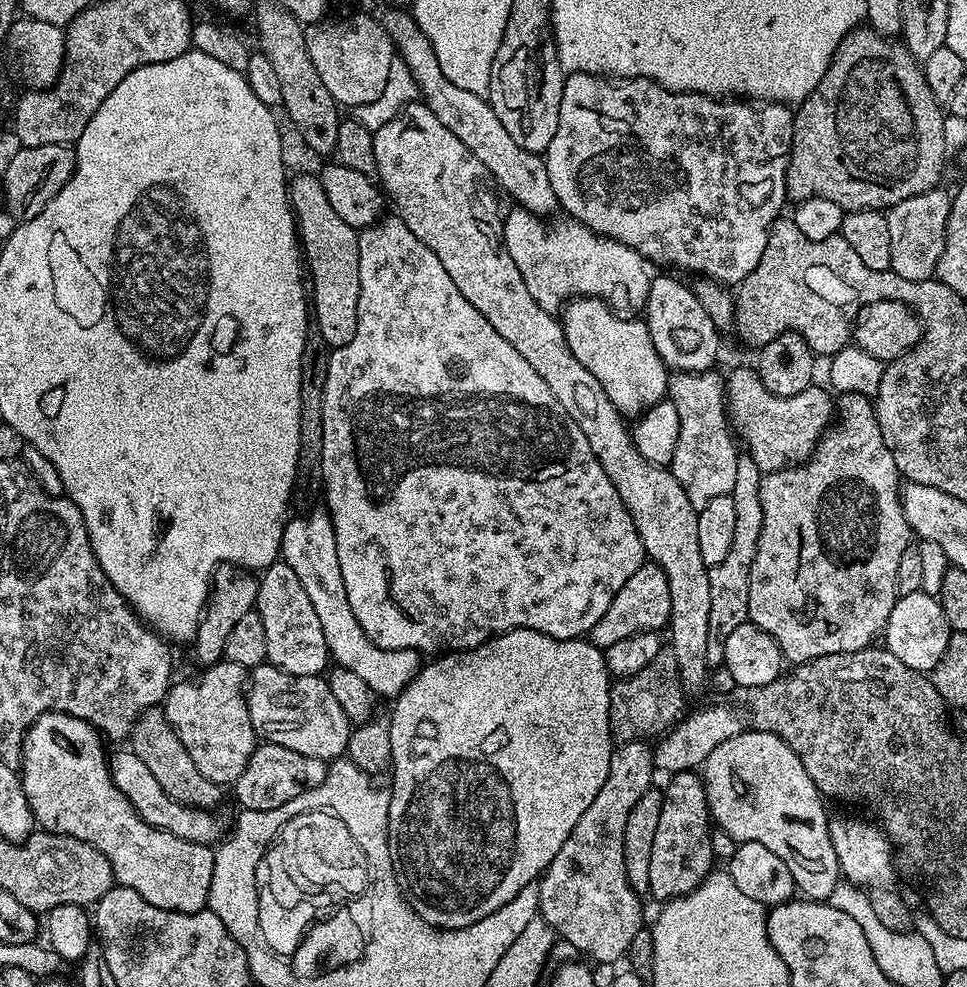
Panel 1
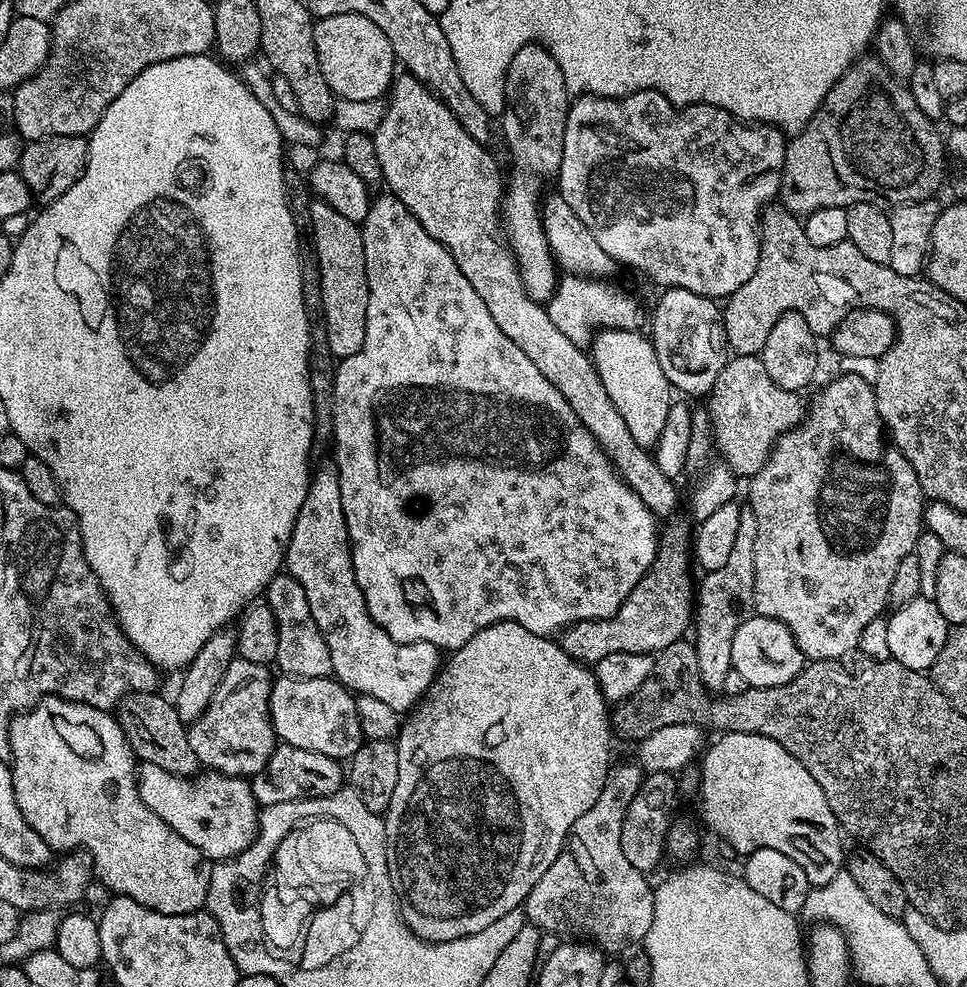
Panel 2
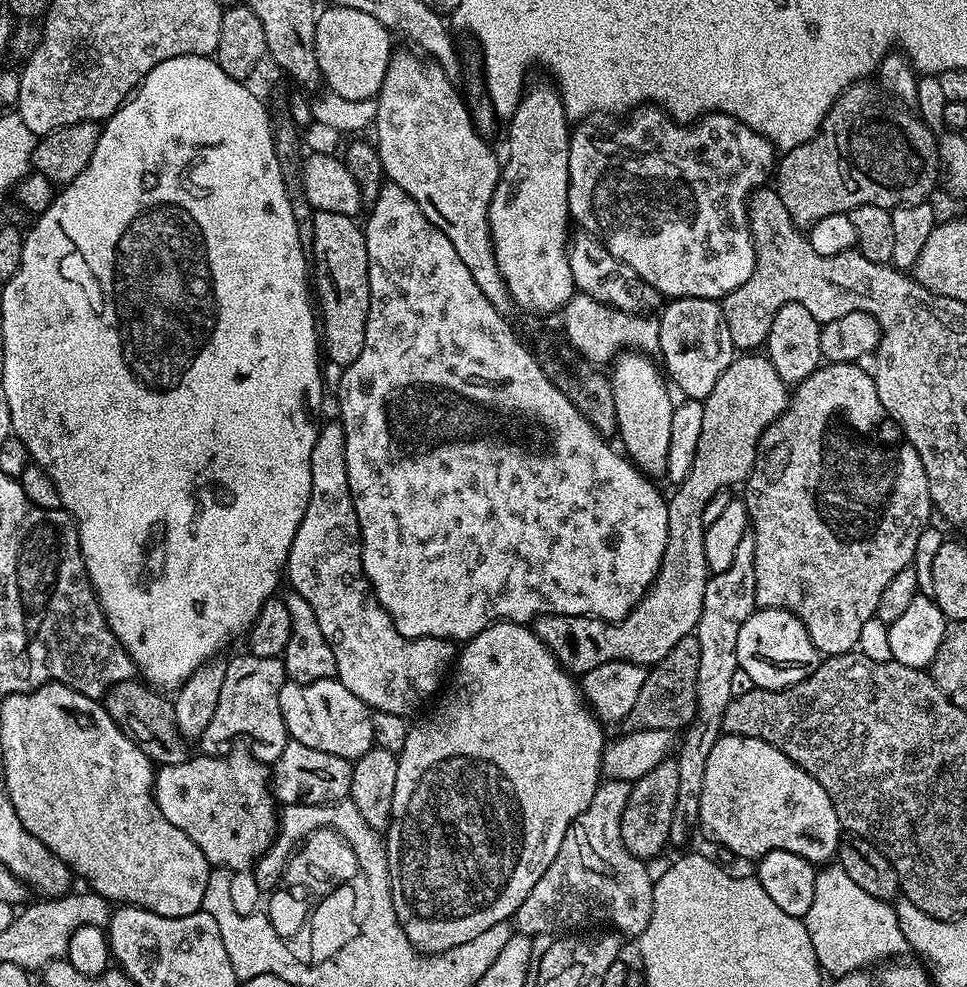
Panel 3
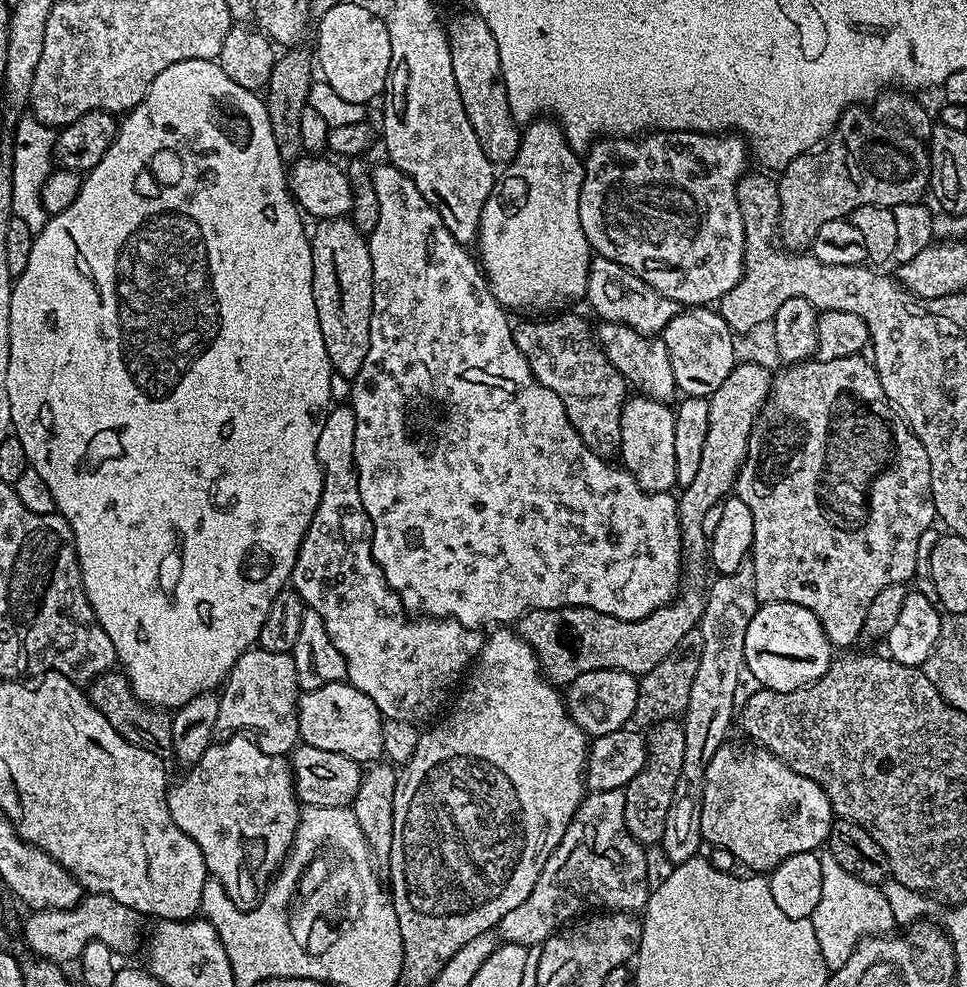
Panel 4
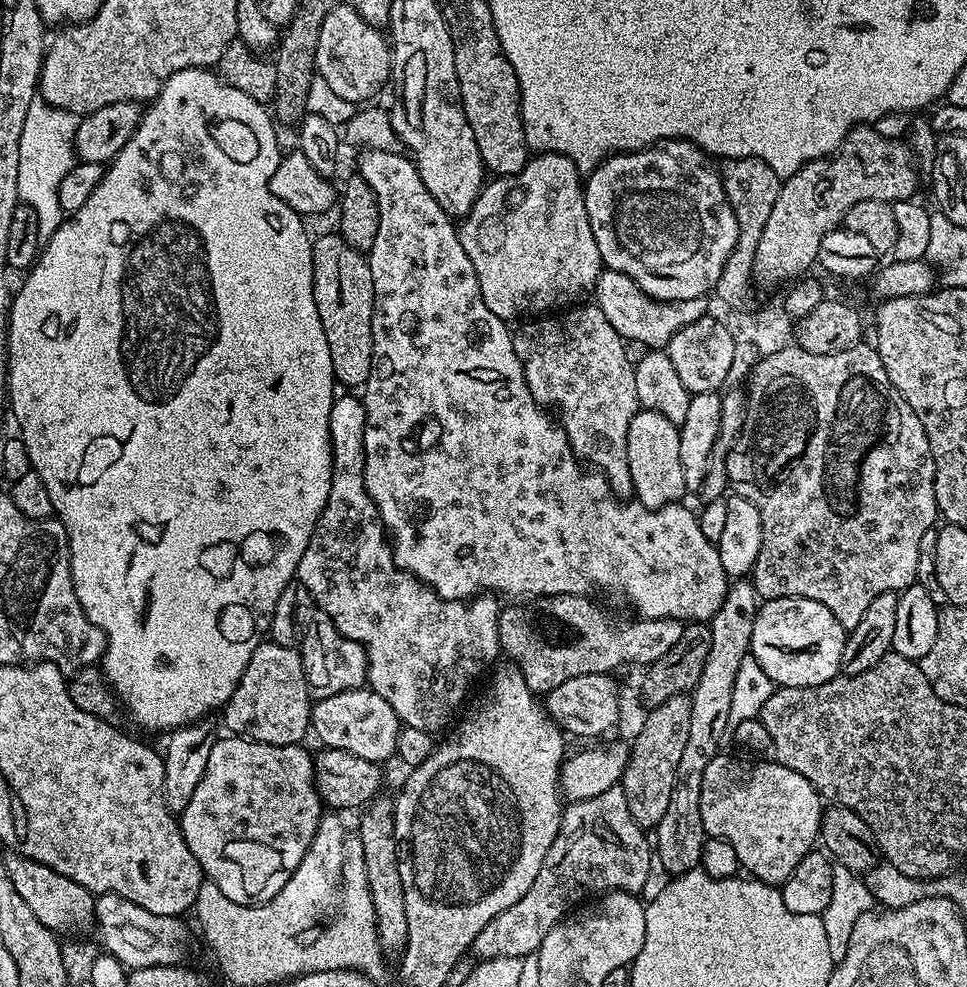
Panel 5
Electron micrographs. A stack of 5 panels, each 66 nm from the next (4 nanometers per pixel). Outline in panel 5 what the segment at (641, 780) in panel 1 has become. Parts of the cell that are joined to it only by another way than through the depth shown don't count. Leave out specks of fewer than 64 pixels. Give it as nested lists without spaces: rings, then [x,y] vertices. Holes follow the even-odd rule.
[[[620,786],[605,790],[598,798],[569,803],[534,886],[510,910],[502,910],[498,918],[486,922],[482,934],[474,938],[471,951],[477,952],[480,960],[536,954],[551,928],[589,898],[614,891],[642,893],[652,876],[652,864],[654,868],[649,833],[631,817]]]

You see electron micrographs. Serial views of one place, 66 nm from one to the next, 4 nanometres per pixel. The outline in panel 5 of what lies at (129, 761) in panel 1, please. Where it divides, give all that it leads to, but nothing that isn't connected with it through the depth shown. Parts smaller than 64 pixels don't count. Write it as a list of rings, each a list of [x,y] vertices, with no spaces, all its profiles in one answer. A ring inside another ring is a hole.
[[[240,734],[225,737],[225,740],[224,737],[217,739],[210,750],[206,774],[194,794],[190,794],[184,811],[179,813],[180,833],[186,846],[190,846],[190,854],[198,858],[205,877],[212,880],[230,902],[267,904],[290,882],[320,825],[322,801],[316,788],[314,756],[304,749],[303,743],[274,746]]]

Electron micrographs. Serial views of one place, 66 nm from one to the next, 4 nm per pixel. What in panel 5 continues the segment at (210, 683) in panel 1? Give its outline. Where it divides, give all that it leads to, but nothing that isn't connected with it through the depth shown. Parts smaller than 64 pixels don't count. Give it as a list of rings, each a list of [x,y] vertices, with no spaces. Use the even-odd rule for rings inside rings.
[[[261,642],[254,650],[234,694],[222,709],[224,724],[232,734],[243,734],[245,737],[260,740],[264,744],[286,746],[299,744],[307,737],[312,723],[313,701],[310,699],[310,679],[304,673],[304,660],[300,657],[300,648],[278,646],[271,642]]]

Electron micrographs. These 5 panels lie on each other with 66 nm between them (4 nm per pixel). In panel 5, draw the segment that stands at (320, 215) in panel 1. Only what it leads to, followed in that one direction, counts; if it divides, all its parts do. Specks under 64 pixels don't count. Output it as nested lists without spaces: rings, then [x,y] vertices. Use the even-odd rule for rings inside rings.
[[[332,231],[312,240],[312,269],[314,302],[318,306],[318,318],[322,318],[326,330],[335,383],[345,384],[348,390],[359,389],[370,378],[370,362],[374,354],[374,278],[370,278],[368,257]]]

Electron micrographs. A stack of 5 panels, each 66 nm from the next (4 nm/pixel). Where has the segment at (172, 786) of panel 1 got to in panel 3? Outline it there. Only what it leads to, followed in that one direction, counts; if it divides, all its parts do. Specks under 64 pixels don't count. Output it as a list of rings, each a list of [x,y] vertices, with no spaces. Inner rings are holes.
[[[133,678],[126,682],[118,682],[109,690],[102,701],[104,708],[114,718],[114,722],[133,742],[152,760],[153,765],[181,764],[189,759],[189,741],[184,739],[178,730],[178,722],[174,722],[174,706],[163,691]]]

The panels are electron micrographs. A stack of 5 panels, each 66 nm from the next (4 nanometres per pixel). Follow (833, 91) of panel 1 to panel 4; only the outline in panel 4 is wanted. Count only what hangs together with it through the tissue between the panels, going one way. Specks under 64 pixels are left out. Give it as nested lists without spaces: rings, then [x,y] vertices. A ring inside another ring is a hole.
[[[850,107],[840,116],[823,147],[802,153],[782,169],[784,177],[778,180],[779,235],[789,249],[807,249],[825,222],[851,217],[858,206],[873,204],[892,209],[899,204],[915,204],[924,191],[929,191],[929,145],[906,127],[888,126],[876,120],[871,111]]]

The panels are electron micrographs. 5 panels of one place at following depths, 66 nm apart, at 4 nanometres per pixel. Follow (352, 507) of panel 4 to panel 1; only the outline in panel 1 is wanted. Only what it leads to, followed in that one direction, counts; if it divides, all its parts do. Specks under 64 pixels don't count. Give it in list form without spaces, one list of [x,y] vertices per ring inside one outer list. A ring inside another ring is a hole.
[[[323,507],[316,508],[305,516],[295,516],[285,523],[280,539],[280,556],[283,563],[288,564],[294,574],[298,574],[298,579],[310,597],[310,606],[314,606],[314,611],[318,613],[322,634],[326,634],[329,657],[339,667],[350,670],[350,674],[358,674],[358,678],[366,682],[369,692],[377,697],[399,696],[400,691],[419,674],[422,667],[421,653],[415,650],[395,652],[379,648],[364,633],[346,598],[346,582],[342,582],[342,566],[338,566],[338,542],[331,516]]]

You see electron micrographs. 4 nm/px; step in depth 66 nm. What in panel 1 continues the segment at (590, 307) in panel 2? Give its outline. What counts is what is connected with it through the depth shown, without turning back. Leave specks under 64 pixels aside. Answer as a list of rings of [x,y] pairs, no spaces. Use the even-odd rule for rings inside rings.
[[[519,206],[513,207],[513,212],[503,217],[504,222],[504,245],[506,250],[510,254],[510,258],[514,258],[514,266],[518,266],[518,270],[522,274],[522,278],[526,282],[526,290],[530,290],[532,297],[538,302],[538,306],[542,306],[542,310],[556,314],[561,311],[562,305],[560,303],[563,300],[565,302],[571,301],[573,298],[595,298],[597,300],[604,301],[609,308],[618,316],[627,317],[636,308],[636,304],[640,306],[647,305],[648,295],[650,294],[650,286],[652,285],[652,278],[654,275],[654,265],[652,261],[646,259],[642,254],[638,254],[634,249],[626,247],[624,244],[620,244],[617,240],[607,240],[604,236],[598,236],[592,232],[584,224],[578,224],[575,220],[568,218],[565,219],[565,224],[556,224],[553,228],[547,228],[545,221],[539,216],[535,216],[532,212],[528,212],[527,209]]]

